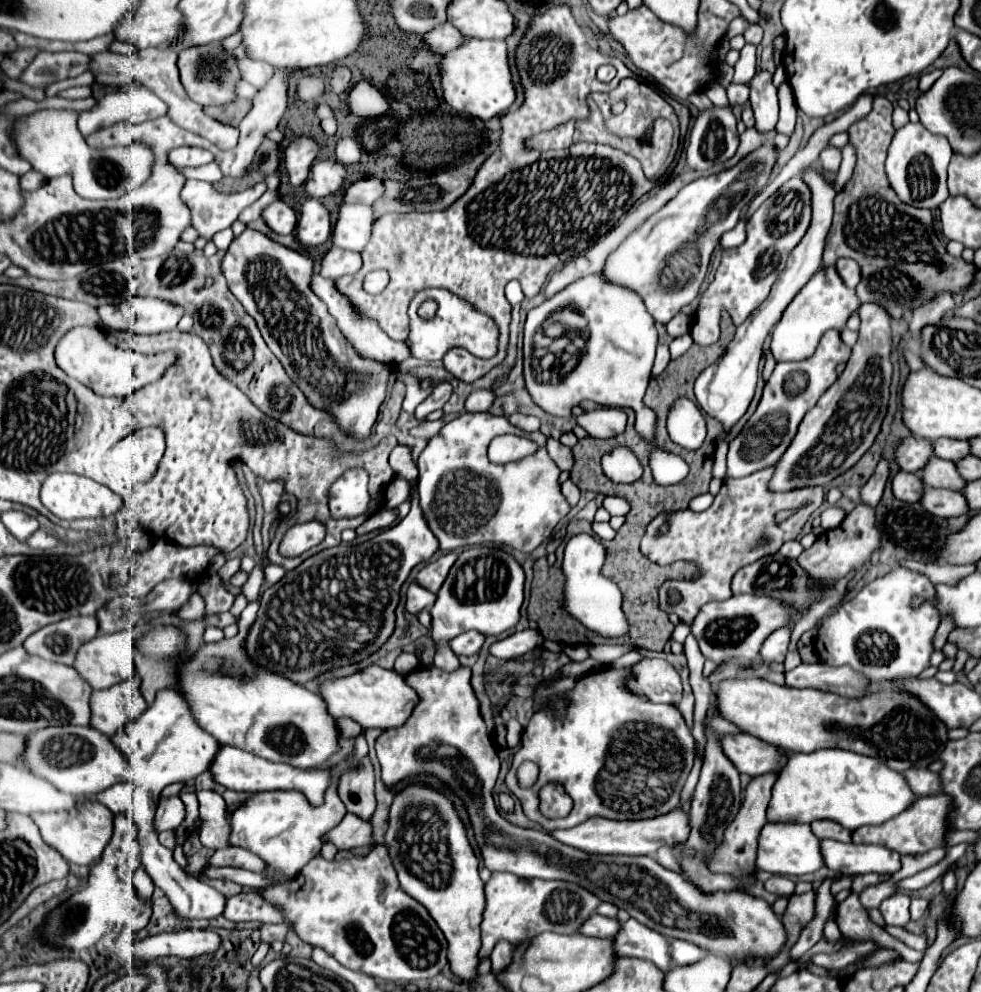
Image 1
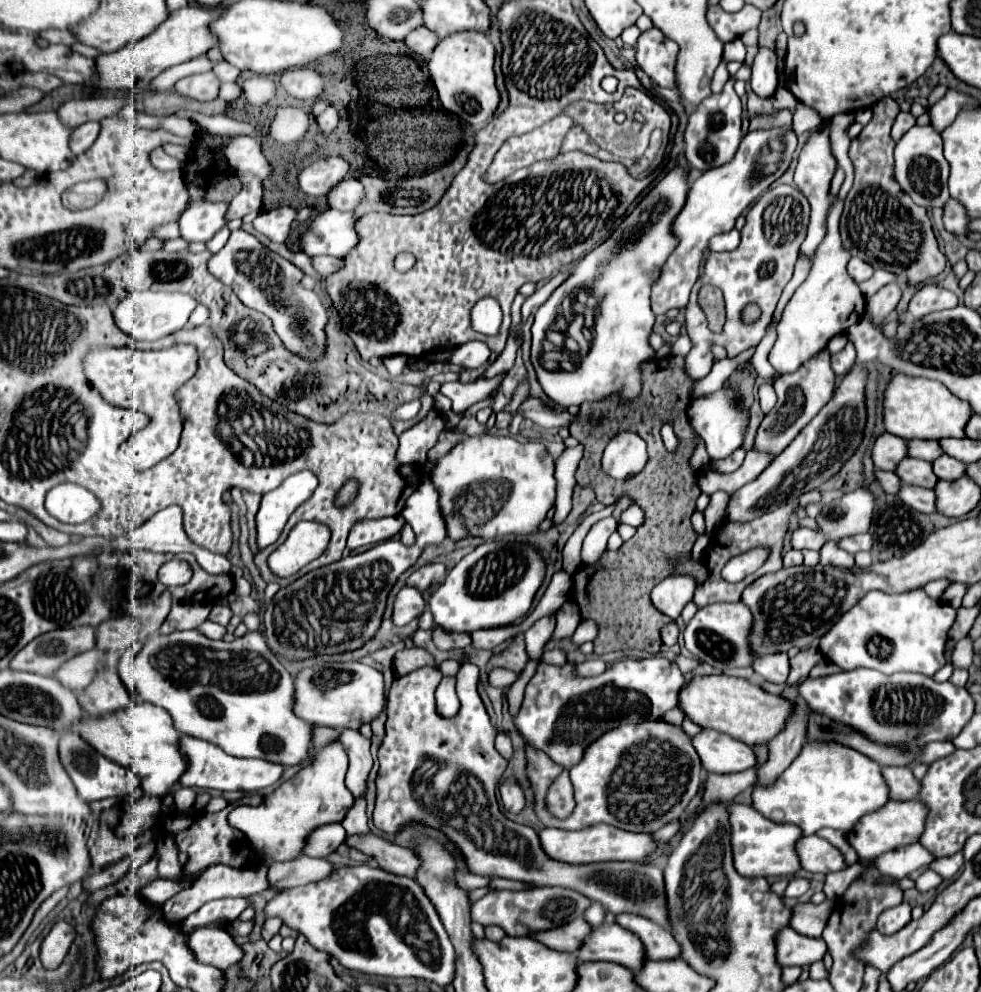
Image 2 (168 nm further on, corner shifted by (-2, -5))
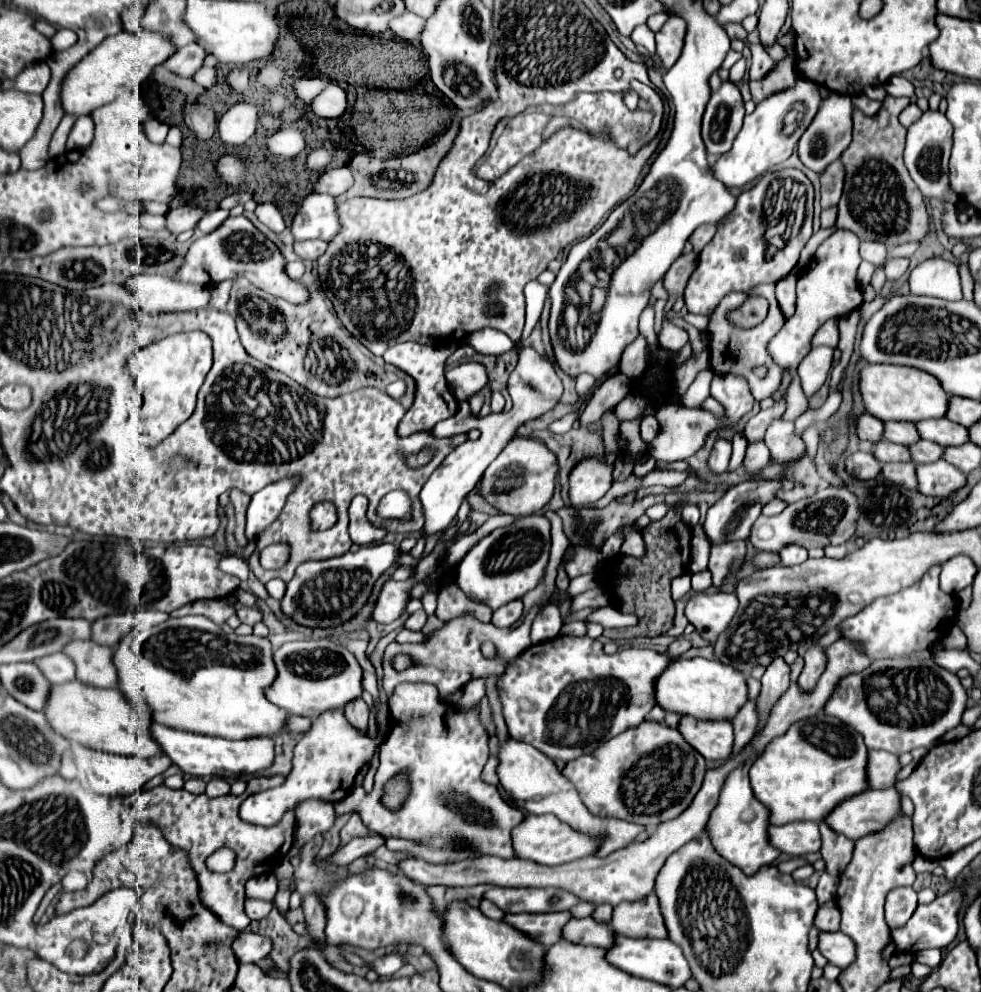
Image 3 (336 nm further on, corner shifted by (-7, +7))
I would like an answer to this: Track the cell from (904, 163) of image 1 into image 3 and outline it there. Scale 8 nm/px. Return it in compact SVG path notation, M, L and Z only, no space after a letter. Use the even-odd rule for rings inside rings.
M924 112L918 122L914 122L908 128L908 138L906 138L906 150L904 150L904 162L906 168L920 188L920 192L926 198L944 198L950 200L952 204L958 200L958 196L950 190L950 180L948 180L948 158L952 150L952 124L942 112Z

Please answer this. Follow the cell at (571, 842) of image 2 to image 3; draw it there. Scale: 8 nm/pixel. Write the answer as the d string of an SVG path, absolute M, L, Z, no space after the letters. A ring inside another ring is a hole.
M526 814L522 824L518 824L518 828L514 828L512 832L512 846L514 846L516 858L532 860L544 866L558 866L558 864L566 864L570 860L578 860L594 854L594 850L598 848L598 840L594 840L592 836L574 832L568 824L556 820L556 816L552 814L544 814L544 816Z

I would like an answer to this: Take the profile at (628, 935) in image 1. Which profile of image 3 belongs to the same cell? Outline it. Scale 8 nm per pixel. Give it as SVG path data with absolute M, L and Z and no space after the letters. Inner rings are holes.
M590 916L580 920L576 918L570 920L562 928L562 938L568 942L576 942L584 946L600 946L600 948L610 948L610 944L614 942L612 928L608 924L600 924L592 920Z

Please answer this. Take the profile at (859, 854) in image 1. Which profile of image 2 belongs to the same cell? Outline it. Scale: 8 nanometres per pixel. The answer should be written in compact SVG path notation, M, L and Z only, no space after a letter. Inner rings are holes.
M803 836L797 844L797 852L801 856L803 870L813 874L829 874L847 868L841 850L819 836Z

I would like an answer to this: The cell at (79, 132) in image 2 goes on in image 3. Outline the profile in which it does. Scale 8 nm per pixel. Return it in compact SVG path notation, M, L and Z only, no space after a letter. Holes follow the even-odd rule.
M80 116L70 134L68 134L68 142L66 142L66 150L74 150L74 148L86 148L92 142L94 136L94 122L90 116Z

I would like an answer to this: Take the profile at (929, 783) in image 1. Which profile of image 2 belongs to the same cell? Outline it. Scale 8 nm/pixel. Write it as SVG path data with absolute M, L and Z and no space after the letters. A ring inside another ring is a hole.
M883 768L883 778L889 782L893 800L915 800L921 792L921 782L913 776L911 768Z

